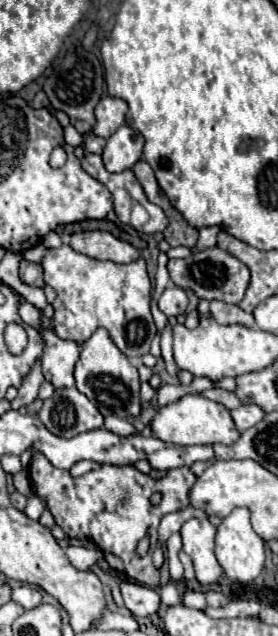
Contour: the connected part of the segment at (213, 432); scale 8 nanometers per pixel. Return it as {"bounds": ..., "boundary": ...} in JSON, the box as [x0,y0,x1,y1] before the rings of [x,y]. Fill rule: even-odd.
{"bounds":[151,395,239,445],"boundary":[[[185,395],[179,401],[161,407],[155,419],[151,421],[151,427],[155,437],[175,445],[213,445],[213,443],[231,445],[239,439],[239,431],[231,419],[231,411],[203,395]]]}

